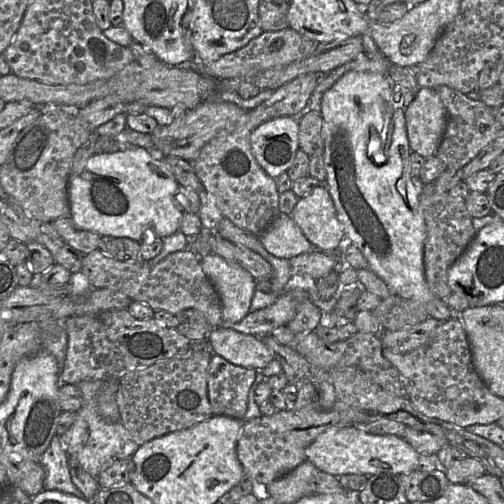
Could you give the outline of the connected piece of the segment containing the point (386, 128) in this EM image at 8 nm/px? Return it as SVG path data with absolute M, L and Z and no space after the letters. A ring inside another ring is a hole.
M348 71L344 75L342 75L331 88L326 90L322 96L321 100L321 116L323 119L323 137L325 141L324 146L324 162L325 168L327 172L326 178L326 186L329 190L331 198L333 200L338 220L344 226L345 230L345 238L348 238L352 244L357 246L365 258L369 263L369 269L373 271L378 277L380 277L388 286L392 295L397 295L403 299L409 299L413 301L417 301L424 305L429 317L435 318L440 322L445 322L452 317L458 317L461 312L455 312L450 309L447 302L436 297L429 289L427 282L425 280L424 273L424 263L423 263L423 255L424 255L424 241L426 238L426 226L424 217L422 214L422 210L419 202L419 185L415 185L412 180L412 176L410 173L410 153L411 148L409 145L406 121L405 121L405 107L398 105L394 101L394 91L393 85L389 80L388 76L380 73L371 73L371 72L358 72L358 71ZM371 139L374 139L375 144L381 144L382 147L386 150L387 160L382 165L376 165L369 158L369 149L368 144Z

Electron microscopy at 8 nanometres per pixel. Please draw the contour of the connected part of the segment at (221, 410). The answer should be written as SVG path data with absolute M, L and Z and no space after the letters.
M213 354L208 366L208 397L214 415L244 420L256 370L234 365Z

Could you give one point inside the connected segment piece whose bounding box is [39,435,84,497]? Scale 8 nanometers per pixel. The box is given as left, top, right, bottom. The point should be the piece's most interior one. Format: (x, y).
(54, 460)

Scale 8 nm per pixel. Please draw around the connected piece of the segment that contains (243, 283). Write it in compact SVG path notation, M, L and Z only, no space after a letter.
M218 255L200 257L200 262L220 296L223 320L241 321L250 312L256 279L239 265Z

